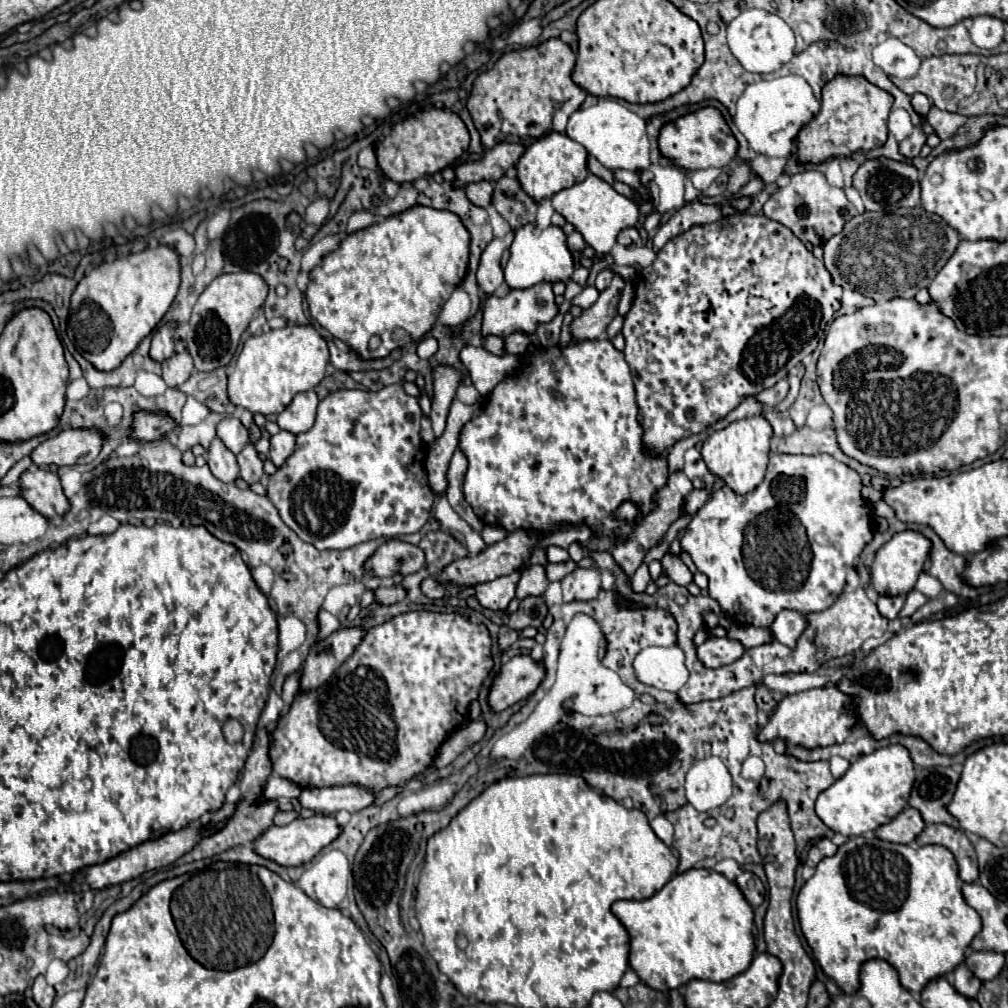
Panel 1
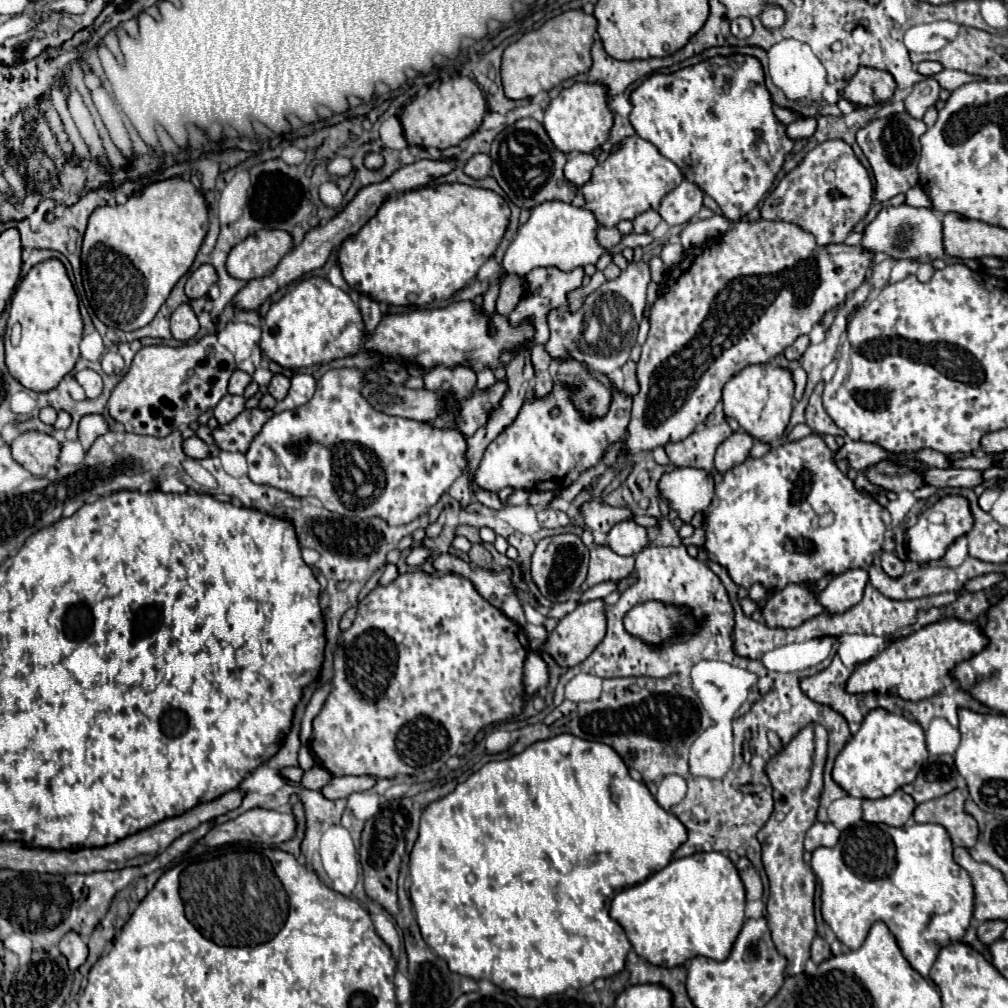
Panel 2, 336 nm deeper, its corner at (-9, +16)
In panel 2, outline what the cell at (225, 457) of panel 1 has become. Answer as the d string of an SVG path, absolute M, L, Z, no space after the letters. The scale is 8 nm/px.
M226 394L214 408L214 418L218 420L218 424L228 424L232 422L242 410L244 410L244 396L234 396L234 394Z

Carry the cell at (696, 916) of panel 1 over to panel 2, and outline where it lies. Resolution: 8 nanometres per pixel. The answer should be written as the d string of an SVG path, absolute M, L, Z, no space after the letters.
M698 852L686 858L672 860L664 870L652 874L648 880L620 890L610 904L610 916L624 928L634 952L640 958L656 966L674 968L682 966L694 956L726 960L744 924L744 904L744 884L730 858L722 852Z

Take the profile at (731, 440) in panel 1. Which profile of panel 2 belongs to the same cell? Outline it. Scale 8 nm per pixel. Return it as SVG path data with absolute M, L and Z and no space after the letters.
M770 362L742 368L738 374L734 374L726 382L722 392L726 416L738 420L738 424L756 440L770 442L770 444L784 434L790 420L790 412L792 412L792 400L794 400L792 372L788 368L774 366Z

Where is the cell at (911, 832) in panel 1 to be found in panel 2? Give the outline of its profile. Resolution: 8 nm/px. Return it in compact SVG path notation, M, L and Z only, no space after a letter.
M896 790L892 796L884 796L878 800L864 800L862 802L862 820L874 824L888 824L888 826L904 826L916 802L904 790Z

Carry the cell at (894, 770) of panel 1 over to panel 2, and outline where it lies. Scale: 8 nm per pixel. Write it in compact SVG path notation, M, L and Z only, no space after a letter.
M874 708L862 720L860 730L850 738L844 750L834 762L834 780L856 798L884 798L898 788L914 782L924 760L928 758L924 730L918 722L888 712L884 708Z

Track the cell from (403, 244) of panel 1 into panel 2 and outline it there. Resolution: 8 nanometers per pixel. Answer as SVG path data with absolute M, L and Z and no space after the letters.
M434 184L422 186L402 196L386 200L376 216L360 228L358 234L350 236L338 254L338 262L348 286L356 292L370 294L376 302L386 302L392 306L408 306L406 296L418 294L418 306L430 306L434 302L444 302L460 288L464 288L480 266L496 252L510 222L508 202L494 190L474 188L466 184Z

